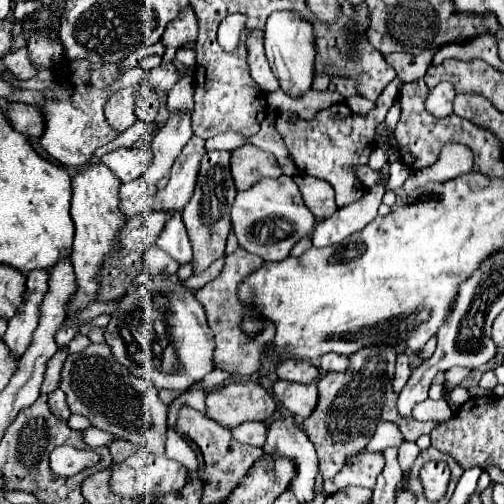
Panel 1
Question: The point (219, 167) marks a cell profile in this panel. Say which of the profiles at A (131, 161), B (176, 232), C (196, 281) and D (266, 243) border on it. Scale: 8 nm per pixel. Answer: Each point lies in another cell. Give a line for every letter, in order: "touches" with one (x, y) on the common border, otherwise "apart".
A: apart
B: touches (187, 235)
C: touches (208, 266)
D: touches (230, 210)

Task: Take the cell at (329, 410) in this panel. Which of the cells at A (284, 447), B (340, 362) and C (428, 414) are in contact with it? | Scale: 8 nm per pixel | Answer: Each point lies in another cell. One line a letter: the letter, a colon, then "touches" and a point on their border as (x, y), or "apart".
A: touches (313, 446)
B: touches (338, 371)
C: touches (422, 420)

